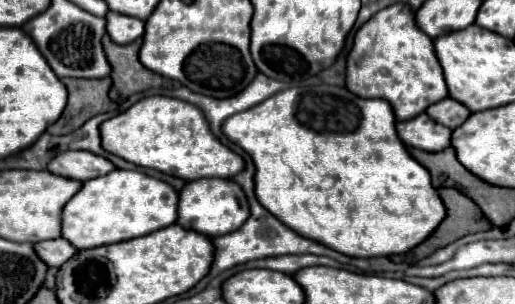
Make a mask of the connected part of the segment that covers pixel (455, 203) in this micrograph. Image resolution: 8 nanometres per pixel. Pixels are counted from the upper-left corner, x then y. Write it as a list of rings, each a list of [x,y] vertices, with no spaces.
[[[440,188],[438,194],[448,210],[446,220],[438,226],[438,230],[434,230],[434,234],[426,242],[422,242],[420,246],[416,246],[408,254],[392,256],[394,262],[416,264],[416,262],[428,258],[430,254],[434,254],[438,248],[444,248],[466,234],[492,228],[490,220],[482,214],[482,210],[476,206],[476,202],[470,200],[466,194],[462,194],[460,190]]]

